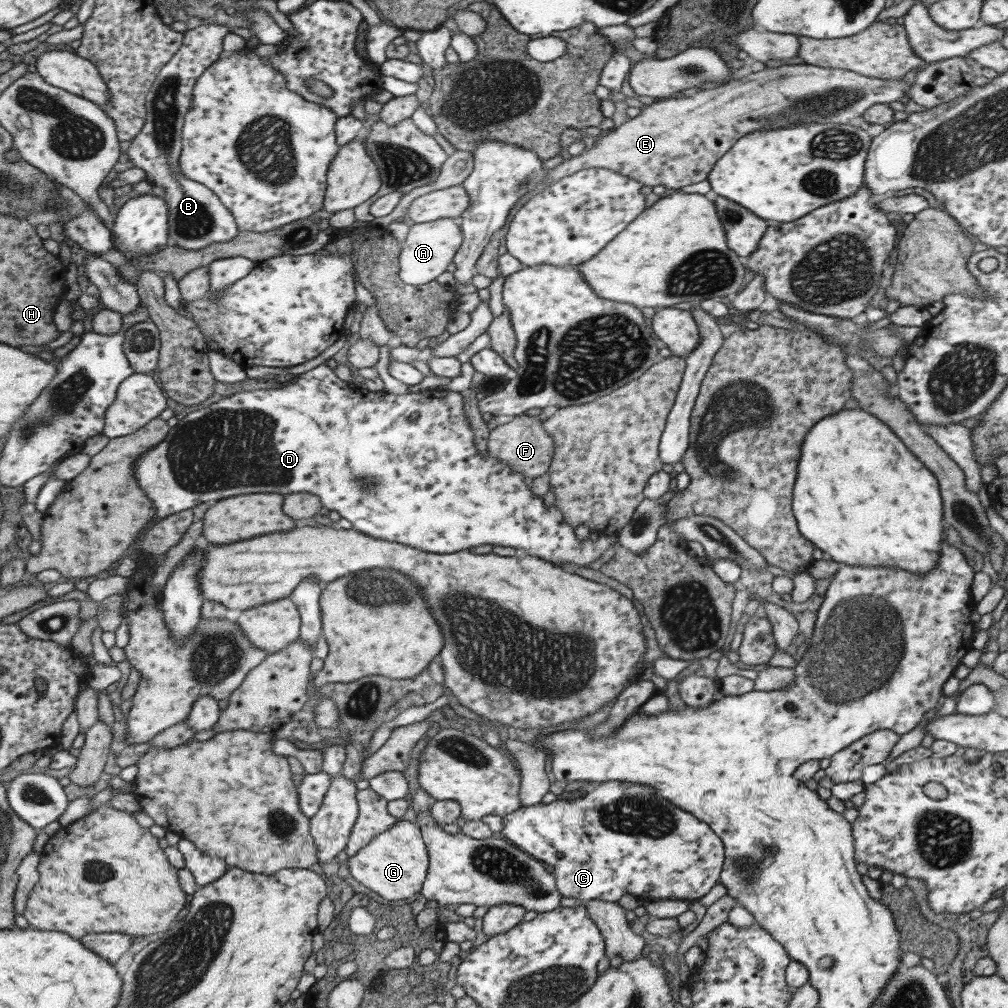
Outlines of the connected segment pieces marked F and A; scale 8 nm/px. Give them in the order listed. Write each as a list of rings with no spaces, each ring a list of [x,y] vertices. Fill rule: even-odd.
[[[521,414],[502,420],[489,432],[487,453],[499,462],[504,462],[510,470],[523,475],[525,482],[531,482],[548,469],[553,456],[553,439],[543,431],[540,420]]]
[[[439,218],[439,220],[420,222],[408,228],[407,235],[401,242],[398,256],[398,277],[405,283],[416,286],[435,281],[445,272],[447,264],[452,262],[455,251],[462,244],[462,234],[458,220]]]

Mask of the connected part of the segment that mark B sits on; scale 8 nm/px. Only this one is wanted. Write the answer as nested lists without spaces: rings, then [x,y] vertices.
[[[202,24],[186,30],[182,33],[182,41],[175,54],[159,70],[157,78],[147,91],[144,98],[144,107],[146,110],[143,126],[140,131],[129,141],[127,147],[127,160],[134,167],[141,168],[145,172],[145,180],[151,185],[162,186],[164,188],[168,218],[168,237],[166,244],[168,246],[178,246],[179,248],[197,250],[205,248],[215,242],[229,242],[238,233],[235,221],[231,214],[221,204],[221,201],[206,186],[193,182],[185,178],[179,170],[178,158],[181,152],[180,132],[182,131],[183,117],[191,106],[192,88],[197,78],[211,66],[220,56],[221,39],[229,32],[225,26],[216,24]]]

